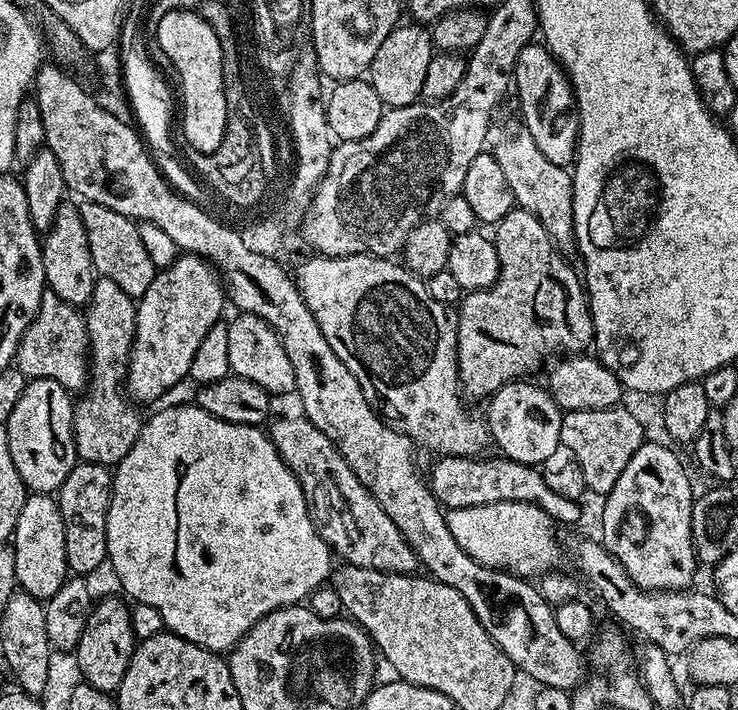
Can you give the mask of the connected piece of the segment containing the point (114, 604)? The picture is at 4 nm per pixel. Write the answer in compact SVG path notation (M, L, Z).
M119 595L117 596L108 596L105 600L95 601L74 651L78 666L81 667L83 683L109 694L119 689L128 669L132 650L138 643L137 633L132 631L132 614L129 605L124 605L125 601Z

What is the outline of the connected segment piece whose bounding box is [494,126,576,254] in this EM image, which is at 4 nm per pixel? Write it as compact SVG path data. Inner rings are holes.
M523 126L517 127L517 132L510 133L505 140L498 141L494 155L498 166L502 166L502 174L506 174L506 182L510 182L513 201L519 207L530 210L530 214L546 226L546 234L550 234L557 252L571 253L576 247L571 171L563 164L550 162Z

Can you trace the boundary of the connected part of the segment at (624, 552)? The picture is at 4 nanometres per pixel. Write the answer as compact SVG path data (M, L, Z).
M645 441L622 470L614 490L603 497L600 532L604 549L634 578L639 588L678 592L689 587L698 561L692 545L694 491L679 456L668 447Z

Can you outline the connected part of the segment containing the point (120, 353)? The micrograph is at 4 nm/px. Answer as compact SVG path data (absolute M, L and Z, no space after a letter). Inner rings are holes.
M100 276L96 281L92 297L83 309L84 325L88 331L88 354L90 357L90 375L82 395L75 401L72 409L72 429L77 457L86 464L106 464L115 466L130 454L130 446L140 433L142 416L136 413L137 405L130 402L126 395L125 380L128 374L128 358L132 354L132 339L136 333L137 301L126 290L120 289L110 278Z

